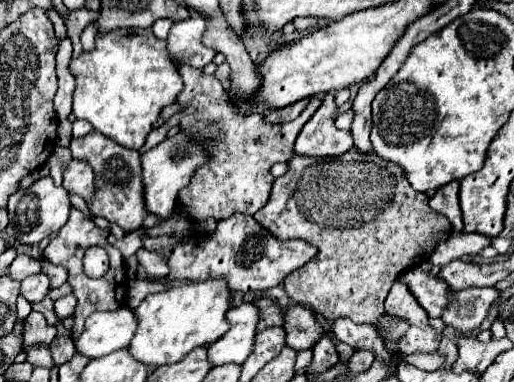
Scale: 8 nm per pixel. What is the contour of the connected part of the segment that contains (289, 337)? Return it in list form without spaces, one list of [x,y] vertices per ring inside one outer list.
[[[300,305],[290,307],[286,311],[284,329],[286,329],[286,345],[296,351],[312,349],[326,335],[316,315]]]

